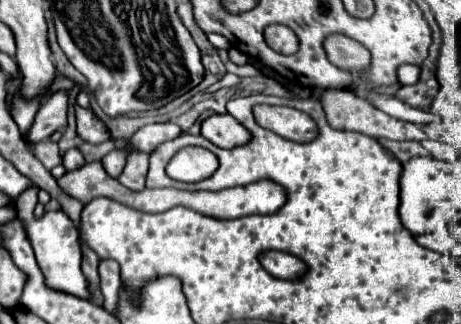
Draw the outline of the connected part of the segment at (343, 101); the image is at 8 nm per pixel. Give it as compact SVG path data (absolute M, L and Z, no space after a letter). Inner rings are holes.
M325 90L321 96L323 110L327 114L327 120L333 128L341 130L357 130L361 134L367 134L371 138L387 138L387 140L425 140L427 138L427 126L425 124L411 124L403 120L395 120L387 116L385 112L373 108L369 102L355 98L349 90Z

